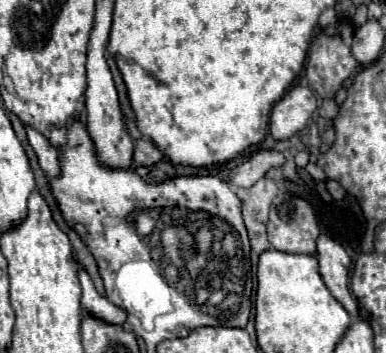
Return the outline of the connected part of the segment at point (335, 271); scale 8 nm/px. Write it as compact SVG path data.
M319 235L317 239L317 261L319 261L319 273L327 285L327 289L333 293L333 297L351 313L357 315L357 303L353 301L349 293L349 265L351 259L347 251L333 241L331 237Z

